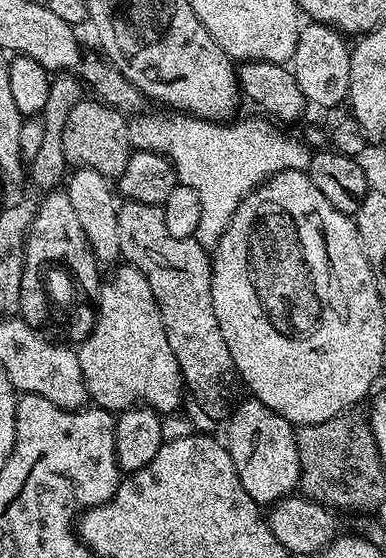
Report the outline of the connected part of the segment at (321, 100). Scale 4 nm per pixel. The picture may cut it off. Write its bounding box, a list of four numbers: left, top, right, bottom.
[290,22,351,110]

